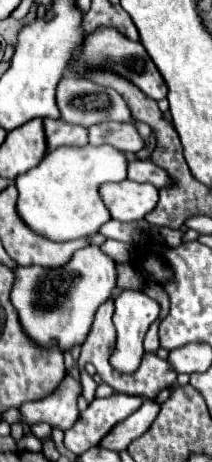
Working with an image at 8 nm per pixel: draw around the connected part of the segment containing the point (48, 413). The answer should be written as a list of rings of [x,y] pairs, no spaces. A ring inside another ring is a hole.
[[[64,378],[48,398],[28,402],[20,408],[22,422],[26,422],[28,426],[36,422],[48,422],[50,426],[68,430],[78,420],[76,400],[80,394],[82,394],[80,382],[74,378]]]

